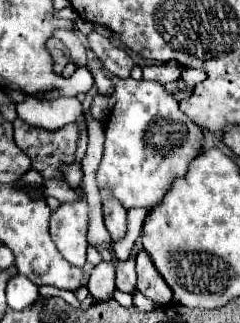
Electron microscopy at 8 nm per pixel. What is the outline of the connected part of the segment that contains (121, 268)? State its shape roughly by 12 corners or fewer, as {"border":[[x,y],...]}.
{"border":[[135,259],[115,263],[115,285],[133,293],[137,285]]}

